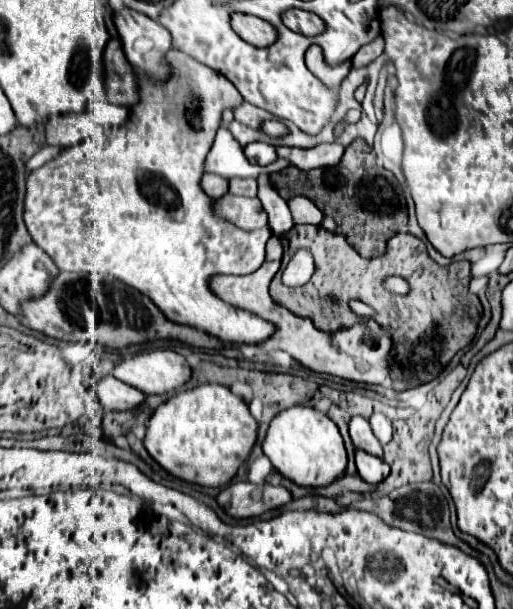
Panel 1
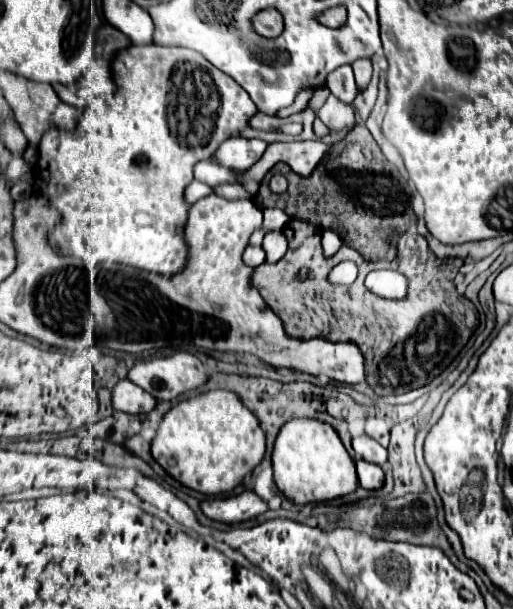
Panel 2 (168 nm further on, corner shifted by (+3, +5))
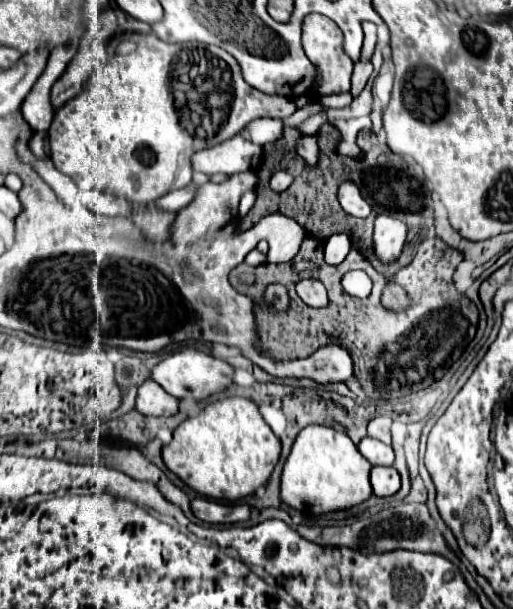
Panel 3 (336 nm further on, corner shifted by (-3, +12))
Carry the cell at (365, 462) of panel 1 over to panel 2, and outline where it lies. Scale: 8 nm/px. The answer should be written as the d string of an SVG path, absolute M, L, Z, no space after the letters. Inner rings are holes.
M364 459L356 461L356 469L358 469L358 481L364 489L380 489L384 483L384 471L380 465L376 463L368 463Z

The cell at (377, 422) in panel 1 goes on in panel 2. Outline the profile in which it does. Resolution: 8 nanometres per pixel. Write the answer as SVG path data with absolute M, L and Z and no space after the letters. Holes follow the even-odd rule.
M368 417L366 419L366 433L376 439L380 445L388 447L388 433L390 433L390 425L384 419L378 417Z

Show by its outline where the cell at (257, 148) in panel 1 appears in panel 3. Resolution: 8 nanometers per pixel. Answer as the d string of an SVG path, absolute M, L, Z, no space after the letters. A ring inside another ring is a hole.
M234 136L214 148L204 148L192 156L192 170L204 174L226 174L232 176L236 172L246 172L258 168L262 162L262 148Z

